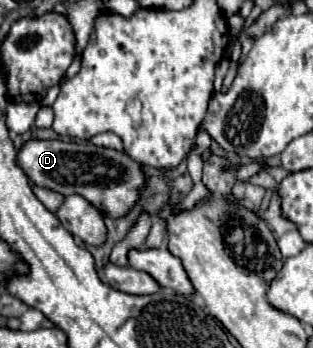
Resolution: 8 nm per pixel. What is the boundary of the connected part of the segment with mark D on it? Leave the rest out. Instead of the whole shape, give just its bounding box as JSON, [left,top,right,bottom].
[17,140,145,218]

